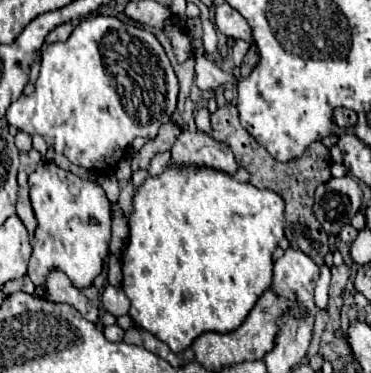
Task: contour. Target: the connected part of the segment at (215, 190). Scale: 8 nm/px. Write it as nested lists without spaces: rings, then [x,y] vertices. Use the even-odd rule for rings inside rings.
[[[167,166],[163,174],[159,174],[155,178],[149,176],[143,182],[143,186],[133,196],[133,206],[135,206],[133,214],[129,216],[129,242],[127,242],[127,248],[123,250],[123,256],[121,256],[121,270],[123,270],[121,288],[127,294],[127,298],[131,300],[129,316],[133,318],[135,326],[155,334],[161,342],[169,344],[169,348],[173,352],[187,350],[193,344],[193,340],[197,336],[205,334],[205,332],[225,334],[225,332],[237,330],[243,324],[243,320],[247,318],[249,310],[259,300],[259,296],[265,290],[271,288],[271,282],[273,282],[273,258],[271,256],[273,256],[273,250],[279,246],[279,240],[283,238],[283,224],[285,224],[285,218],[283,218],[285,202],[283,202],[283,198],[273,190],[265,190],[265,188],[259,190],[249,182],[245,182],[245,184],[237,182],[229,174],[223,174],[223,172],[217,172],[217,170],[211,170],[211,168],[179,170],[179,168]]]

